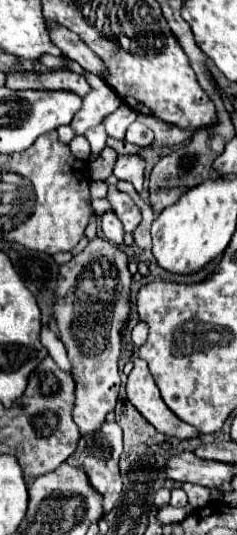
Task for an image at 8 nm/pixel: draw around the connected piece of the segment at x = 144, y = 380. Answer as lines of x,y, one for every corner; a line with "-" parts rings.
144,359
134,361
134,369
128,375
126,393
128,393
128,401
140,411
140,415
148,423
152,423
156,427
156,431
170,435
170,437
178,437
178,439
194,439
200,435
196,431
196,427
176,419
176,415
172,415
172,411
168,411
166,403
160,399
160,391
156,387

